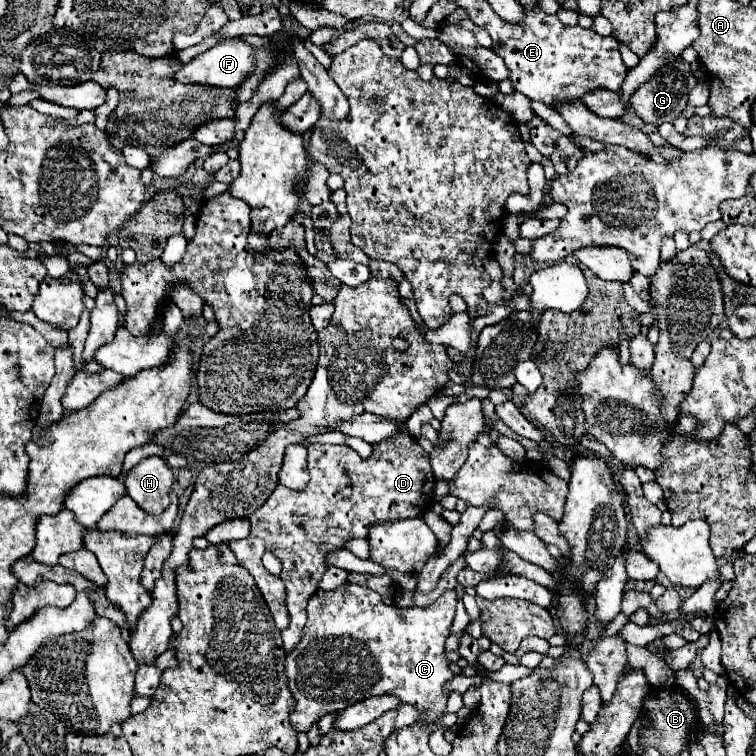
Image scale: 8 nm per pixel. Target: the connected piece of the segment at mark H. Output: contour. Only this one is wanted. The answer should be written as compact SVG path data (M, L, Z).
M158 455L142 459L124 479L128 495L150 515L160 515L170 503L170 491L176 483L172 469Z

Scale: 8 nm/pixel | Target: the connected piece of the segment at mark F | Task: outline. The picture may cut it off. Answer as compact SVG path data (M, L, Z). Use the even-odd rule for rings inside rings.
M244 39L222 41L222 43L214 45L212 49L200 53L198 57L194 57L190 63L186 63L176 73L176 81L180 81L180 83L204 83L204 85L216 85L216 87L240 87L240 83L244 83L244 79L248 79L248 75L252 75L254 65L256 65L254 47L250 43L246 43Z

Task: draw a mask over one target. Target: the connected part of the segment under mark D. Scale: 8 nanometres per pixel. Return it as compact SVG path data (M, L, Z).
M394 435L384 443L376 443L374 453L368 459L362 459L348 445L308 445L308 471L310 483L304 491L290 491L288 487L278 485L266 499L266 503L250 515L250 535L264 539L266 549L274 553L282 563L280 579L286 585L286 607L290 613L290 625L282 631L286 651L292 651L292 647L296 647L296 643L300 641L306 623L306 605L316 593L322 575L328 571L326 557L344 549L344 543L348 543L350 539L368 537L368 529L376 521L398 521L424 515L432 505L436 483L432 477L430 455L410 435Z

